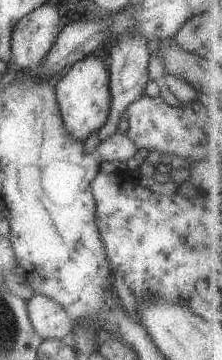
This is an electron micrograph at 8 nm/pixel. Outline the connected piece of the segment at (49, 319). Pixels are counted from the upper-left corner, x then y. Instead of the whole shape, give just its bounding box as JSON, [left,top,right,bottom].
[25,294,74,340]

